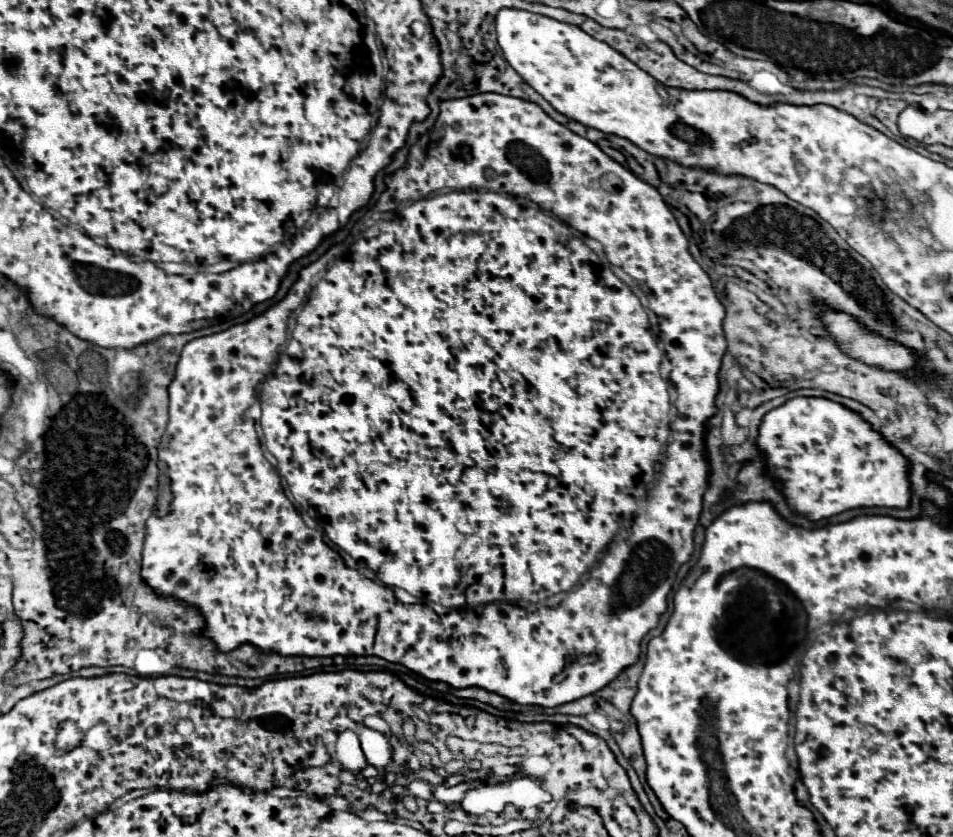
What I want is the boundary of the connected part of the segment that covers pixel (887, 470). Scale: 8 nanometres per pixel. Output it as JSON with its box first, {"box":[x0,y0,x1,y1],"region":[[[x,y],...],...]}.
{"box":[758,398,910,520],"region":[[[792,398],[768,412],[760,424],[758,448],[764,450],[768,474],[778,478],[788,504],[810,520],[864,506],[906,508],[910,502],[904,456],[880,440],[880,434],[872,432],[860,416],[830,400]]]}

